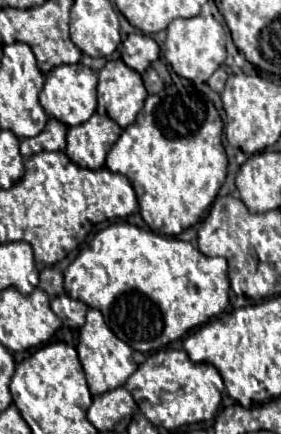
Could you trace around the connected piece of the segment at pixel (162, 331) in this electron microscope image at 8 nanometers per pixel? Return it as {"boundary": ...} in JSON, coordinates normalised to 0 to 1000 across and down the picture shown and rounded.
{"boundary":[[[399,514],[228,624],[228,666],[370,726],[406,772],[470,804],[541,813],[811,707],[804,597],[733,592],[683,560],[555,541],[463,514]]]}

